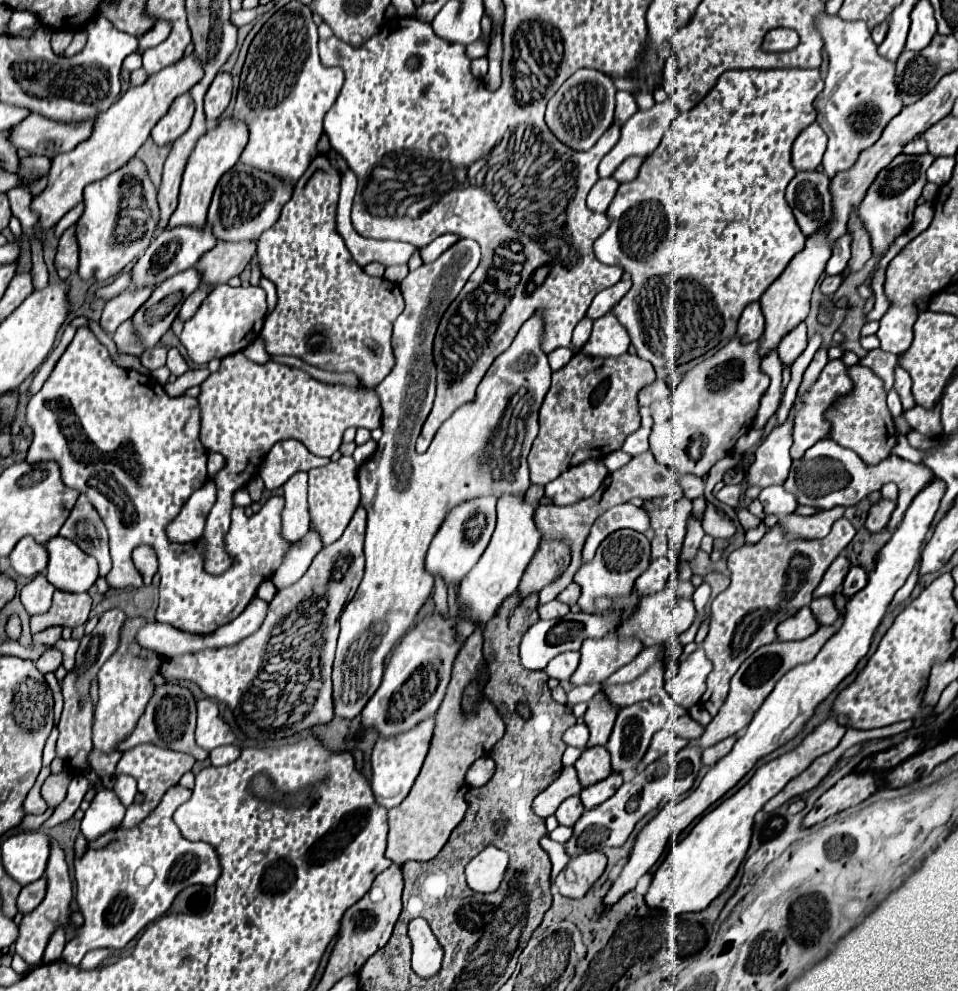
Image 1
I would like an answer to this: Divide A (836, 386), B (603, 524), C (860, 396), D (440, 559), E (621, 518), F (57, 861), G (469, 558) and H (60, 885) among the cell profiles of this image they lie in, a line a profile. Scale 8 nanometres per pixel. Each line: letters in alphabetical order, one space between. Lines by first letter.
A
B E
C
D G
F H

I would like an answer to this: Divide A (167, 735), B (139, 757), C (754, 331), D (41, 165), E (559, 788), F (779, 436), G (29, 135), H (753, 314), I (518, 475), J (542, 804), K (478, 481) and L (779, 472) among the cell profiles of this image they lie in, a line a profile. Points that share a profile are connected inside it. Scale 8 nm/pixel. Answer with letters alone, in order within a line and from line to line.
A
B
C H
D
E J
F L
G
I K

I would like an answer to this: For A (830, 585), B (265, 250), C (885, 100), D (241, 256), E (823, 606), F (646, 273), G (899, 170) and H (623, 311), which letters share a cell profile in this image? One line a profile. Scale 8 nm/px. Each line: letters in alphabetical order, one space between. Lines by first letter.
A
B
C
D
E
F H
G

